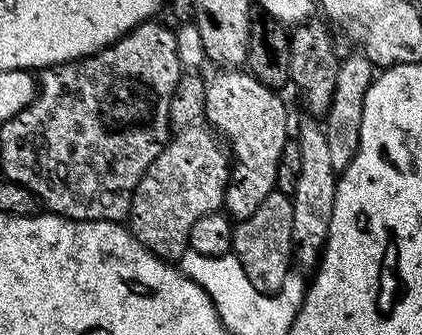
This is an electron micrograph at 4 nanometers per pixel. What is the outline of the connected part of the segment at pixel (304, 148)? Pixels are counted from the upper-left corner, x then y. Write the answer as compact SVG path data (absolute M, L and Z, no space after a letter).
M303 116L299 122L297 141L301 148L301 176L297 176L297 188L289 196L293 204L293 262L303 272L314 271L323 256L329 236L329 220L333 220L337 181L333 152L329 152L326 129L322 125L315 126L315 122L316 119L311 116Z

